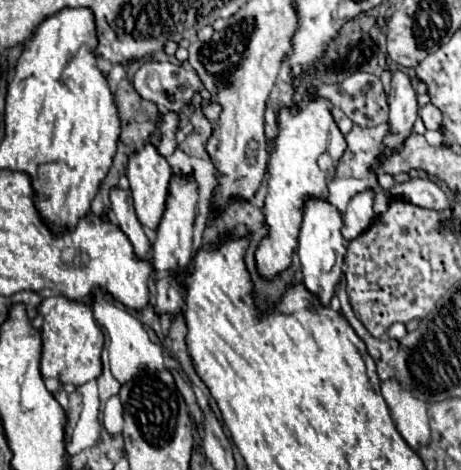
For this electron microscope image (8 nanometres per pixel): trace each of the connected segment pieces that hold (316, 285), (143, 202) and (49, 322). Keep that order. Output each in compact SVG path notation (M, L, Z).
M311 198L305 202L305 216L303 216L303 226L299 234L299 248L297 256L301 262L301 272L303 272L303 286L321 300L321 304L329 306L331 298L337 294L337 286L341 282L341 266L345 260L345 238L341 236L341 214L325 200L321 198Z
M147 144L143 150L135 152L129 158L127 178L129 178L129 186L131 186L131 194L133 194L133 202L135 202L135 212L137 212L139 222L143 226L147 226L149 230L157 230L157 224L161 222L161 212L165 212L165 204L167 204L167 196L169 196L171 166L157 152L157 148L153 144Z
M65 296L45 298L39 306L43 314L43 354L41 354L41 374L45 378L57 378L61 384L83 386L89 380L97 380L103 372L101 350L103 350L103 332L95 324L93 314L87 304L73 302Z

